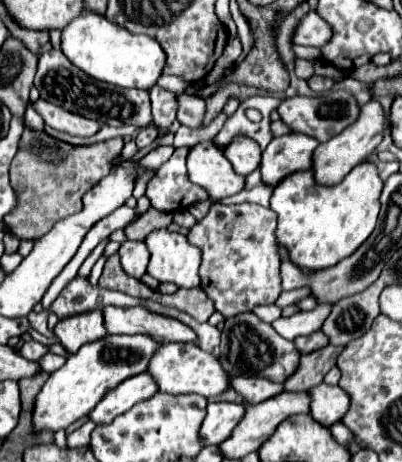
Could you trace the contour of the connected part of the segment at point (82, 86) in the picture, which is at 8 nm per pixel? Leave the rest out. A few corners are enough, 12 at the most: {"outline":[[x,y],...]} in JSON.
{"outline":[[60,50],[40,56],[40,98],[108,126],[152,122],[146,90],[98,82]]}

